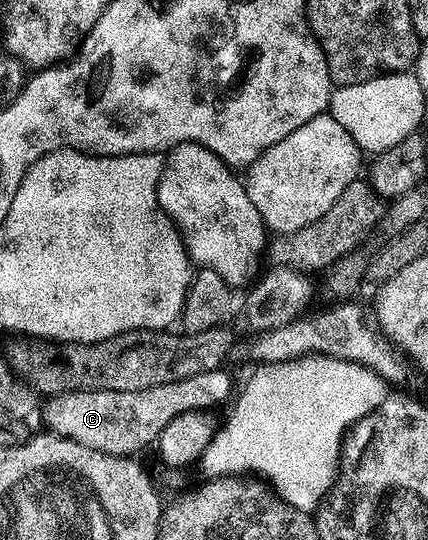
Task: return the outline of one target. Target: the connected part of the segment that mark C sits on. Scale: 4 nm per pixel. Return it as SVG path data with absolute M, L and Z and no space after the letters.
M227 369L211 370L187 377L174 384L155 385L142 392L110 392L109 390L76 391L73 394L53 395L47 399L42 408L42 420L49 431L62 438L70 438L78 444L95 451L104 451L107 455L131 457L146 446L151 447L160 437L162 428L176 415L194 410L212 410L214 406L227 405L233 397L236 384L233 384Z

